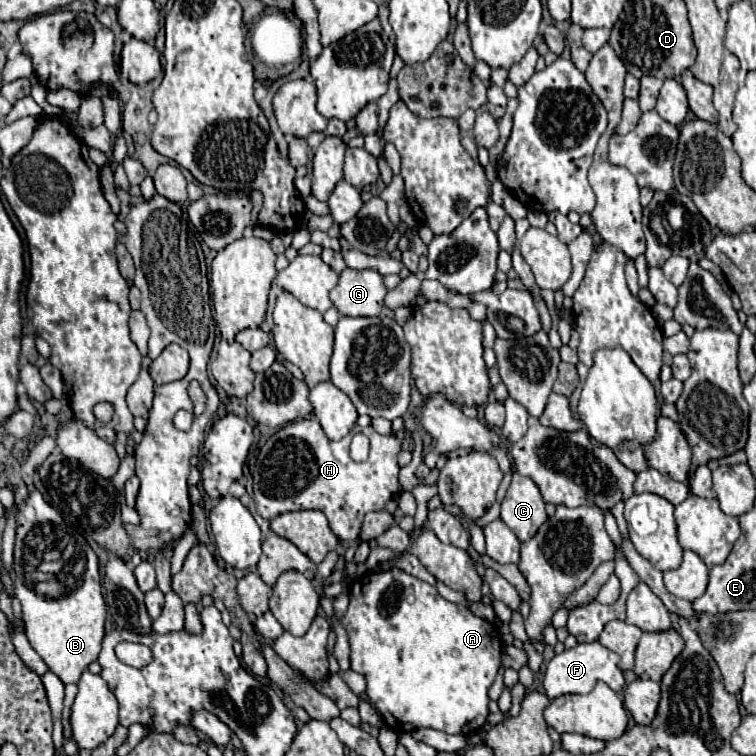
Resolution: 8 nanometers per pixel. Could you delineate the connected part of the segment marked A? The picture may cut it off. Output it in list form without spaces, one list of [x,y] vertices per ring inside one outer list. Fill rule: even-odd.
[[[399,569],[357,577],[349,597],[351,603],[341,625],[351,643],[351,669],[367,679],[367,697],[381,713],[385,725],[397,733],[431,727],[467,737],[479,731],[489,715],[489,687],[501,665],[503,643],[497,629],[489,621],[475,617],[467,607],[445,601],[433,585]]]

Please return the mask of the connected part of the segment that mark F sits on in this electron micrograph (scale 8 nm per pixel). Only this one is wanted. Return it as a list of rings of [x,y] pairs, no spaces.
[[[599,641],[579,643],[573,649],[565,649],[561,655],[555,655],[547,665],[545,679],[543,679],[545,693],[549,699],[557,699],[559,695],[567,695],[567,693],[591,693],[597,681],[607,683],[613,691],[619,693],[625,687],[625,677],[617,667],[617,661],[619,657],[607,647],[603,647]]]

